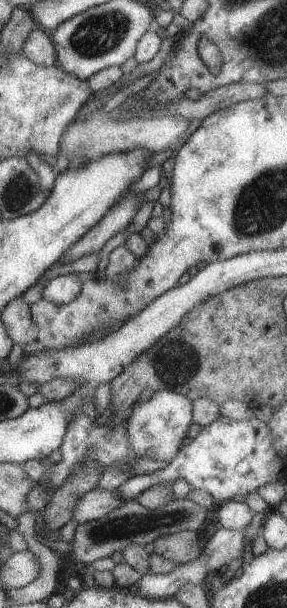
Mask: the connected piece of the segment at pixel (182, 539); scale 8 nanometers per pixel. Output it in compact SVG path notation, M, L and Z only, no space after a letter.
M195 530L157 537L153 543L153 552L172 563L185 564L194 561L201 553Z

